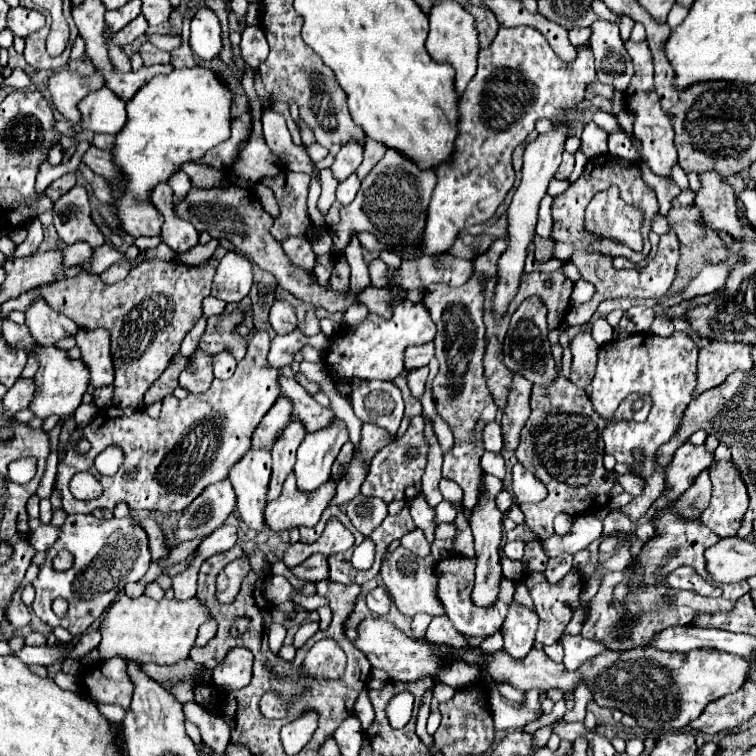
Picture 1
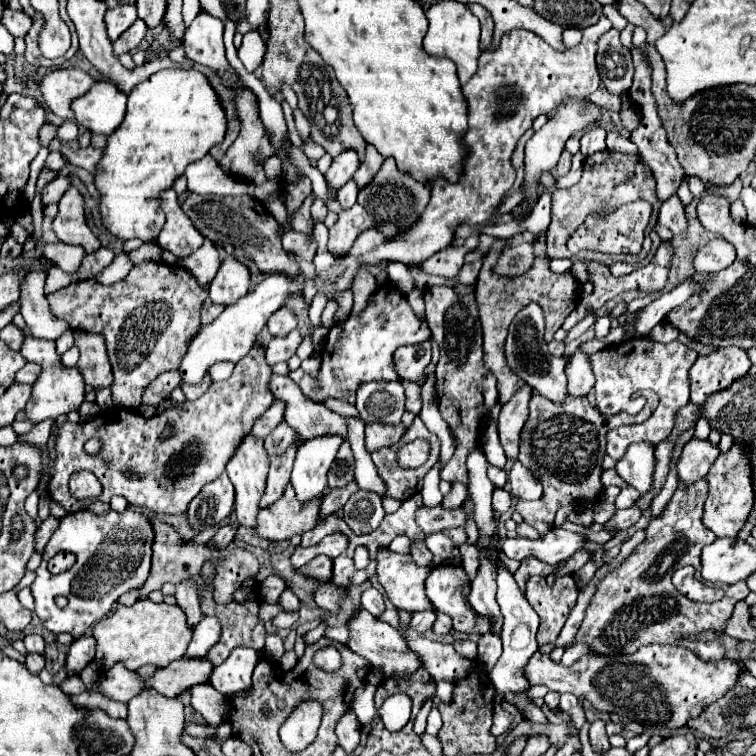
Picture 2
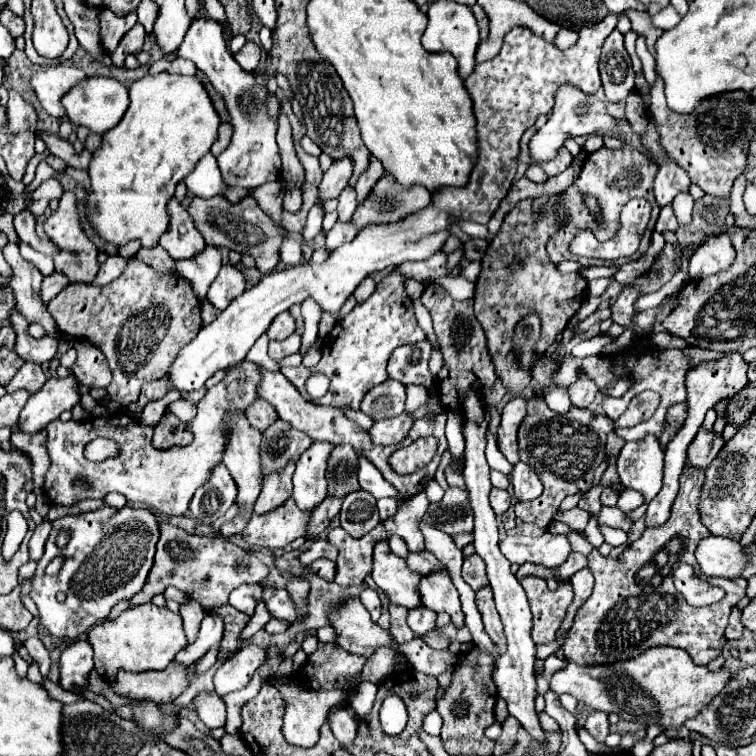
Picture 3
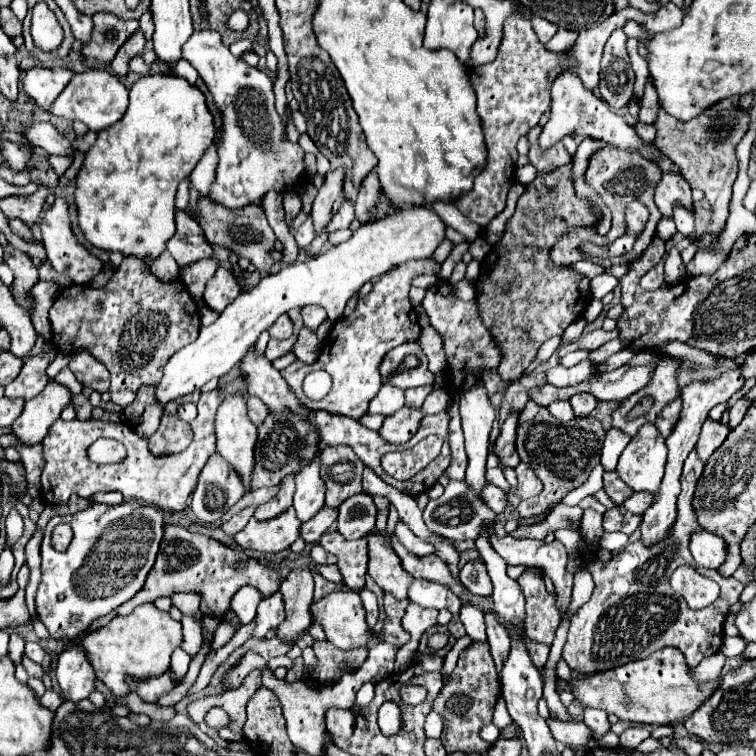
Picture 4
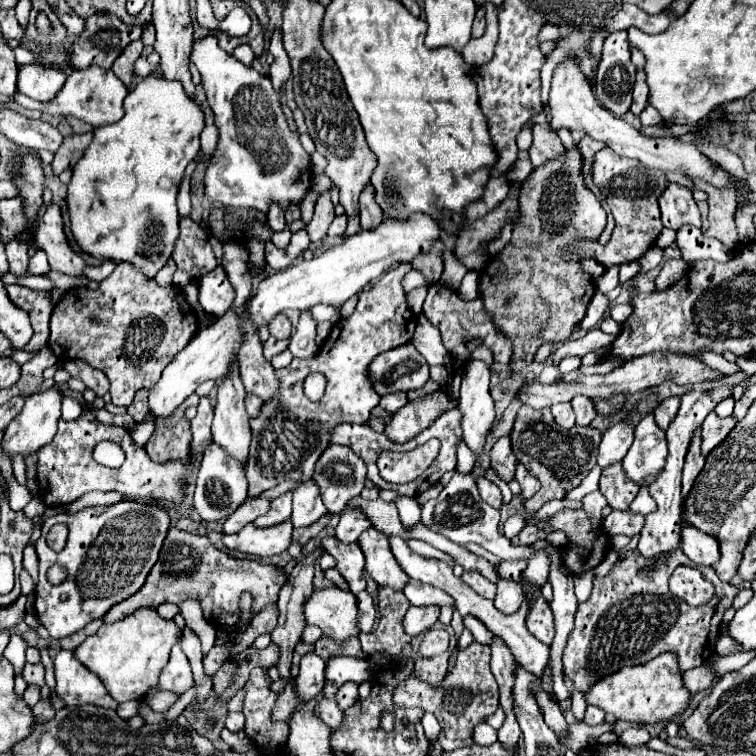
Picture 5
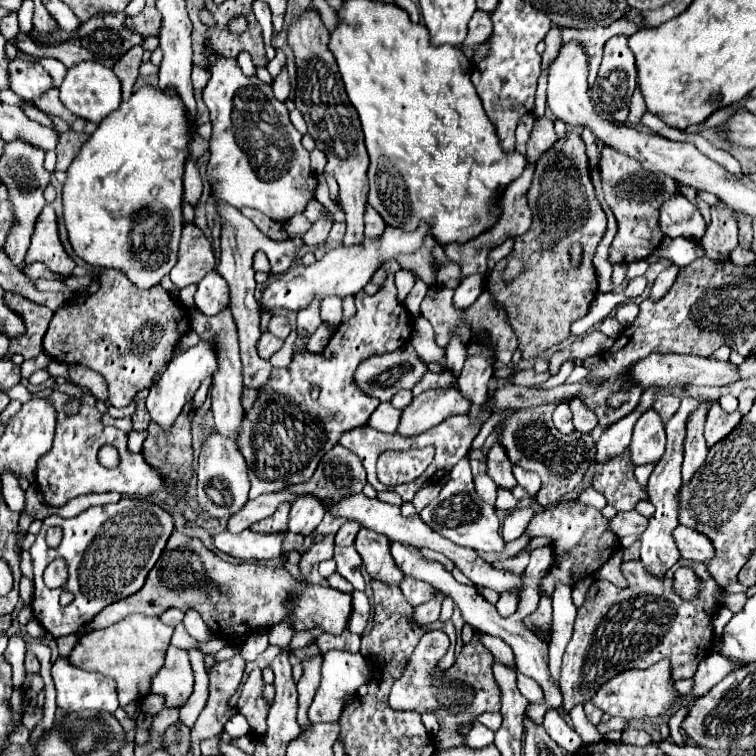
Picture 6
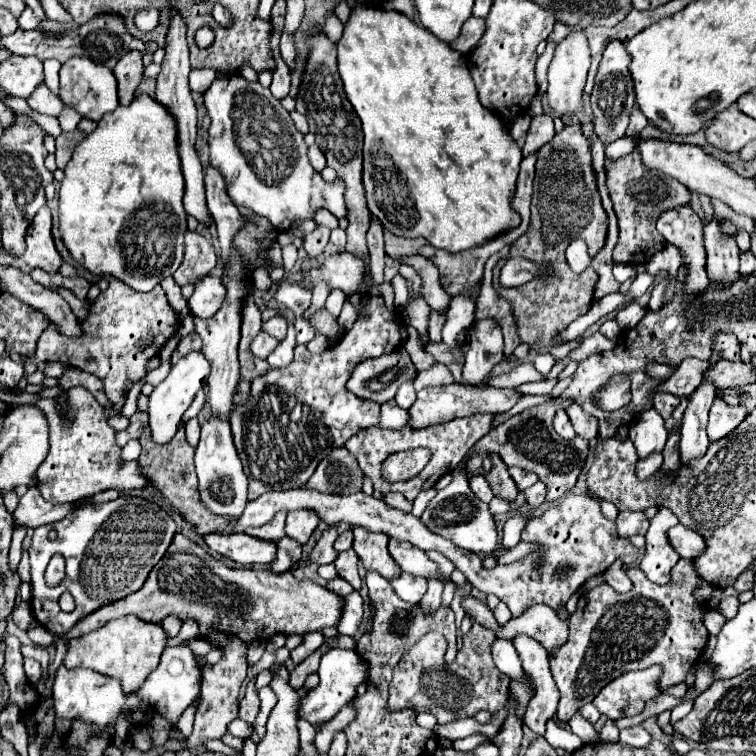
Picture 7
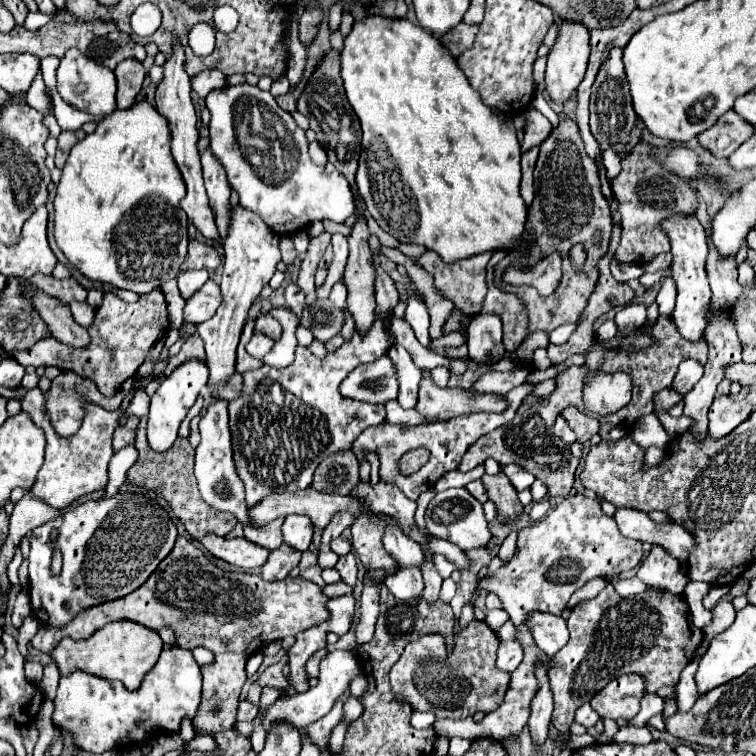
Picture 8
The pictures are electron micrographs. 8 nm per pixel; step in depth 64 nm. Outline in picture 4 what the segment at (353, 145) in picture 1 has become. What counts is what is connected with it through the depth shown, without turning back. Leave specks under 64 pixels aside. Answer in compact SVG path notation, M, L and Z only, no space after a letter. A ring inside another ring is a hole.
M334 170L326 174L326 182L320 188L312 206L312 222L316 224L316 236L320 236L326 224L332 220L334 202L342 196L342 180L344 180L344 170Z

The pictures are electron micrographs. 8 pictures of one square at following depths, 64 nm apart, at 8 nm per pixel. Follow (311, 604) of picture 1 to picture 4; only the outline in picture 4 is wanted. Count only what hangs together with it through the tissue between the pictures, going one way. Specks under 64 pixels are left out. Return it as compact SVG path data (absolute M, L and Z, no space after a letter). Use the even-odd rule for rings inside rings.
M276 592L274 596L262 600L258 604L258 612L256 612L256 628L254 628L250 638L266 636L266 632L270 628L276 628L284 620L284 616L286 614L284 614L284 604L282 604L280 592Z

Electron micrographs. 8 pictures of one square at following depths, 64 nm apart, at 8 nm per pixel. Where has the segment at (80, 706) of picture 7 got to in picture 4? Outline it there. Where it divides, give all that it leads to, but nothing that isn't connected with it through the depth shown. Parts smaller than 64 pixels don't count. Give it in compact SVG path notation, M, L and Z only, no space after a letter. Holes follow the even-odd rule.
M80 644L68 646L60 652L56 664L56 680L64 700L70 702L80 702L96 690L94 670ZM178 648L172 654L172 662L170 662L170 672L172 672L172 680L176 680L176 684L180 684L188 672L190 666L190 656L186 652L182 652L182 648Z

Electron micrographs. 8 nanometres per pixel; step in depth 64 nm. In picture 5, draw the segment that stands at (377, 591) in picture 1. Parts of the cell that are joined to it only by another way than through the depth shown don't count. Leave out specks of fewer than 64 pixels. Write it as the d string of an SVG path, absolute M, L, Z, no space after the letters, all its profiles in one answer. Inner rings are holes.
M360 592L356 594L358 598L358 608L360 608L360 632L370 632L374 622L376 622L376 608L374 608L374 602L370 598L368 592Z

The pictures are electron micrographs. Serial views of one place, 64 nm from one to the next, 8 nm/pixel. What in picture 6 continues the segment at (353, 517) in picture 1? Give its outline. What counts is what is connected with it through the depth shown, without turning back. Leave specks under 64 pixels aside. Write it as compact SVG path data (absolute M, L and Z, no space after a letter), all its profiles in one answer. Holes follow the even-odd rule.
M346 522L346 524L338 530L338 534L336 534L336 544L338 544L338 546L352 546L358 530L360 530L360 524Z

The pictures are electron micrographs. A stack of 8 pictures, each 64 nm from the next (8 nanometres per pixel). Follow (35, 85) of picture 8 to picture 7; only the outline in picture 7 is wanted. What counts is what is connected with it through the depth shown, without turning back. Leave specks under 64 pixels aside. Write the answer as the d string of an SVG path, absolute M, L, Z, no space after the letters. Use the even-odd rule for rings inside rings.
M38 84L38 88L30 94L26 102L32 110L40 114L48 114L48 116L58 116L62 110L62 102L58 100L58 96L52 94L44 84Z

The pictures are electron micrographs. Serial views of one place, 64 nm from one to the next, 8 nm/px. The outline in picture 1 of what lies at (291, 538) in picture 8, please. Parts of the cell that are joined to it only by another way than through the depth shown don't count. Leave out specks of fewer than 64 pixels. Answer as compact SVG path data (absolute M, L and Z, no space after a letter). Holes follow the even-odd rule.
M340 420L320 432L306 434L294 466L296 484L302 492L314 492L330 480L330 468L344 442L348 442L348 430Z

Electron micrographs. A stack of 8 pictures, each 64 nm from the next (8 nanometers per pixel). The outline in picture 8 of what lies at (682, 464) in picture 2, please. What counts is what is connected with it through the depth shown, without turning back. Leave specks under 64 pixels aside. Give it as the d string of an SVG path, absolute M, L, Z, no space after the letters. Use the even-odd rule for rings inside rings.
M728 394L714 398L708 410L708 432L712 438L722 438L740 426L752 414L750 402L736 402Z

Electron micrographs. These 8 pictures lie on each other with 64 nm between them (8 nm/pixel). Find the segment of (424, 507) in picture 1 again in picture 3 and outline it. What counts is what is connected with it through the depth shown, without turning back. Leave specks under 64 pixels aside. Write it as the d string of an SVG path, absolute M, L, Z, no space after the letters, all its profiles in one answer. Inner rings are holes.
M452 488L452 494L444 494L440 502L428 504L424 522L440 528L448 536L462 534L462 532L472 534L474 516L472 516L468 492L462 488Z

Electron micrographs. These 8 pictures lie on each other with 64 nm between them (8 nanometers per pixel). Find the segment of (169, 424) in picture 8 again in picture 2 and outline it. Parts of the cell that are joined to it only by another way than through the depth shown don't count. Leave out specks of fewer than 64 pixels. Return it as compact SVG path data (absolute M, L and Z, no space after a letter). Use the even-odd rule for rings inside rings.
M602 16L592 28L584 28L582 42L566 52L556 52L530 30L512 30L502 36L498 50L480 54L476 74L462 86L462 92L468 100L470 128L466 134L468 156L464 160L464 176L460 182L450 184L446 180L436 180L432 184L430 204L420 214L416 226L406 226L394 236L384 236L376 228L364 230L352 248L338 256L328 270L316 272L316 290L322 292L328 300L336 300L340 292L352 286L352 280L360 268L378 266L382 262L422 262L434 256L438 250L450 246L458 224L486 224L514 184L516 170L510 164L510 156L520 136L532 128L534 118L542 112L554 112L564 94L588 98L600 86L596 68L596 42L610 28L612 22ZM274 272L268 274L260 284L256 284L244 298L240 298L236 304L226 306L224 312L208 326L202 326L200 332L196 334L196 338L190 342L178 372L182 376L182 382L186 384L198 384L202 382L202 378L208 374L208 370L218 364L218 362L238 362L242 360L242 356L246 356L250 352L250 348L254 346L258 334L262 332L262 328L266 326L268 318L280 310L286 300L298 292L304 290L304 282L306 276L304 272L300 272L296 278L290 278L284 272Z

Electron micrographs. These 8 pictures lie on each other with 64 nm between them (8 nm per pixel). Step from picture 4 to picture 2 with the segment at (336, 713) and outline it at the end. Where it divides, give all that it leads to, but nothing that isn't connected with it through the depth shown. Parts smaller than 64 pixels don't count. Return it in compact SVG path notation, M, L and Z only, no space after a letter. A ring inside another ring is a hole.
M348 710L348 712L338 720L338 724L336 724L336 736L338 736L338 740L340 740L340 746L342 746L348 754L352 754L354 748L358 746L358 742L360 742L360 722L358 722L354 710Z

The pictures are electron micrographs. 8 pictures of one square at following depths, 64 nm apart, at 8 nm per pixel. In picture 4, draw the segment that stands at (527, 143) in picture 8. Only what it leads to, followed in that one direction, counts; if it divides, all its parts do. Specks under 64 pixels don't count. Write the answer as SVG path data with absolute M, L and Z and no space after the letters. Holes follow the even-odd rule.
M534 126L534 128L528 132L528 140L530 140L528 158L530 158L530 164L532 164L536 170L540 170L540 172L542 172L542 170L550 172L550 170L556 170L556 168L568 164L568 162L570 162L570 160L568 160L568 152L566 152L566 148L564 148L562 142L560 142L560 144L554 144L554 146L548 148L548 150L544 150L544 148L540 148L540 144L536 144L540 132L542 132L542 126Z

